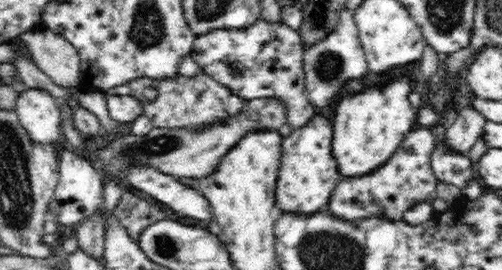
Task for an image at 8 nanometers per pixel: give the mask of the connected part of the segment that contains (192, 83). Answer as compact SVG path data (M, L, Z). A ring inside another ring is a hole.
M200 71L193 77L175 76L167 80L151 80L147 77L139 77L127 84L110 88L108 95L127 96L131 95L141 101L144 114L151 119L155 128L191 128L198 130L218 122L219 119L230 118L242 110L245 100L235 96L226 85L219 84L206 73ZM147 88L154 88L157 94L153 100L145 96Z

